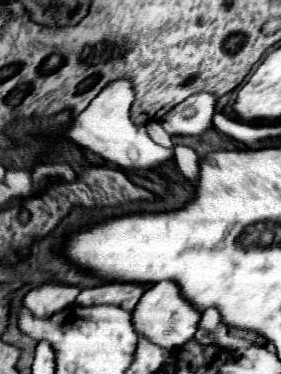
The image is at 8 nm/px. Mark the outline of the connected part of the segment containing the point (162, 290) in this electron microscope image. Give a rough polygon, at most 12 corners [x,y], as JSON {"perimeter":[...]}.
{"perimeter":[[174,280],[146,290],[136,332],[178,348],[198,330],[198,308]]}

